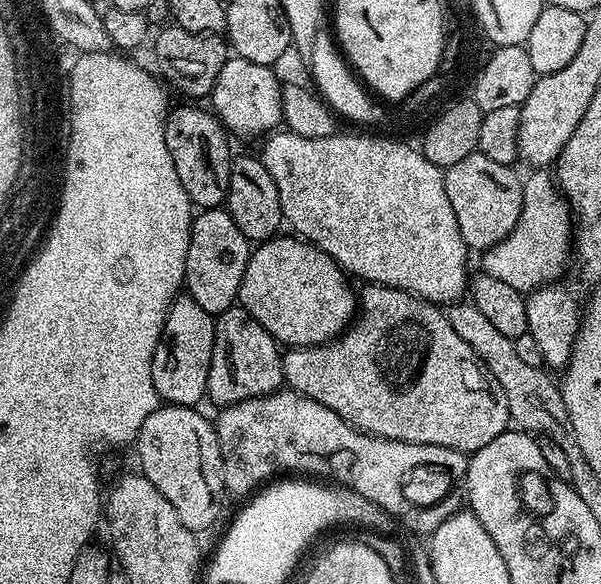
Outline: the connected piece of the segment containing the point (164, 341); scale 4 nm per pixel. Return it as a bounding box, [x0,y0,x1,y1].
[151,293,216,408]

